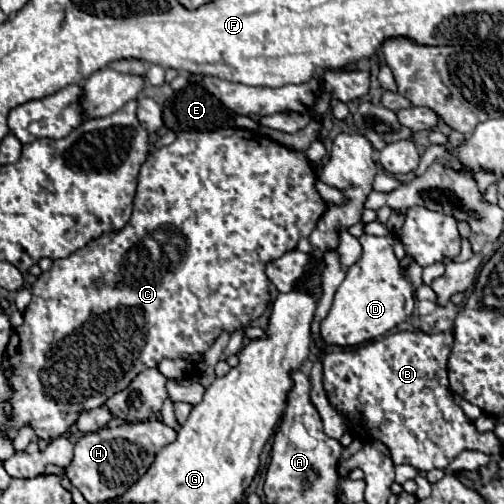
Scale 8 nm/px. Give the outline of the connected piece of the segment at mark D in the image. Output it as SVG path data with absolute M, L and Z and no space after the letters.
M361 235L359 243L363 247L361 259L347 269L343 283L339 285L333 305L327 317L321 321L321 339L327 345L351 347L383 337L389 329L407 321L413 313L413 293L423 283L421 265L411 263L407 273L401 273L399 259L391 251L391 237Z

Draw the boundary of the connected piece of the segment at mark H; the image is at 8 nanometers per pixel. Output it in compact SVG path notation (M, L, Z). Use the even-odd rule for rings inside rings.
M163 421L123 423L119 427L103 427L95 433L85 433L75 443L75 457L65 467L65 475L83 493L87 503L115 499L145 475L161 447L175 441L175 437L177 433Z

